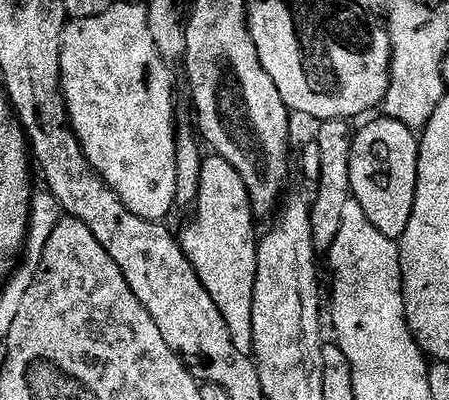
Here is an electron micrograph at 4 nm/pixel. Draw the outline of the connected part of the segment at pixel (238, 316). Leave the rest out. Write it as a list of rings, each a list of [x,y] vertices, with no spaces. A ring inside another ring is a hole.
[[[216,155],[205,157],[201,172],[201,190],[191,216],[193,216],[193,222],[179,233],[183,251],[188,255],[189,262],[195,267],[203,287],[207,287],[211,299],[215,299],[215,307],[219,307],[223,319],[227,319],[227,327],[231,331],[231,339],[235,339],[235,347],[239,347],[239,351],[252,354],[252,315],[255,275],[257,274],[257,246],[259,244],[258,222],[253,216],[247,187],[243,187],[243,179],[239,179],[239,171],[235,171],[235,167],[231,167],[231,163],[227,163],[222,157]]]

